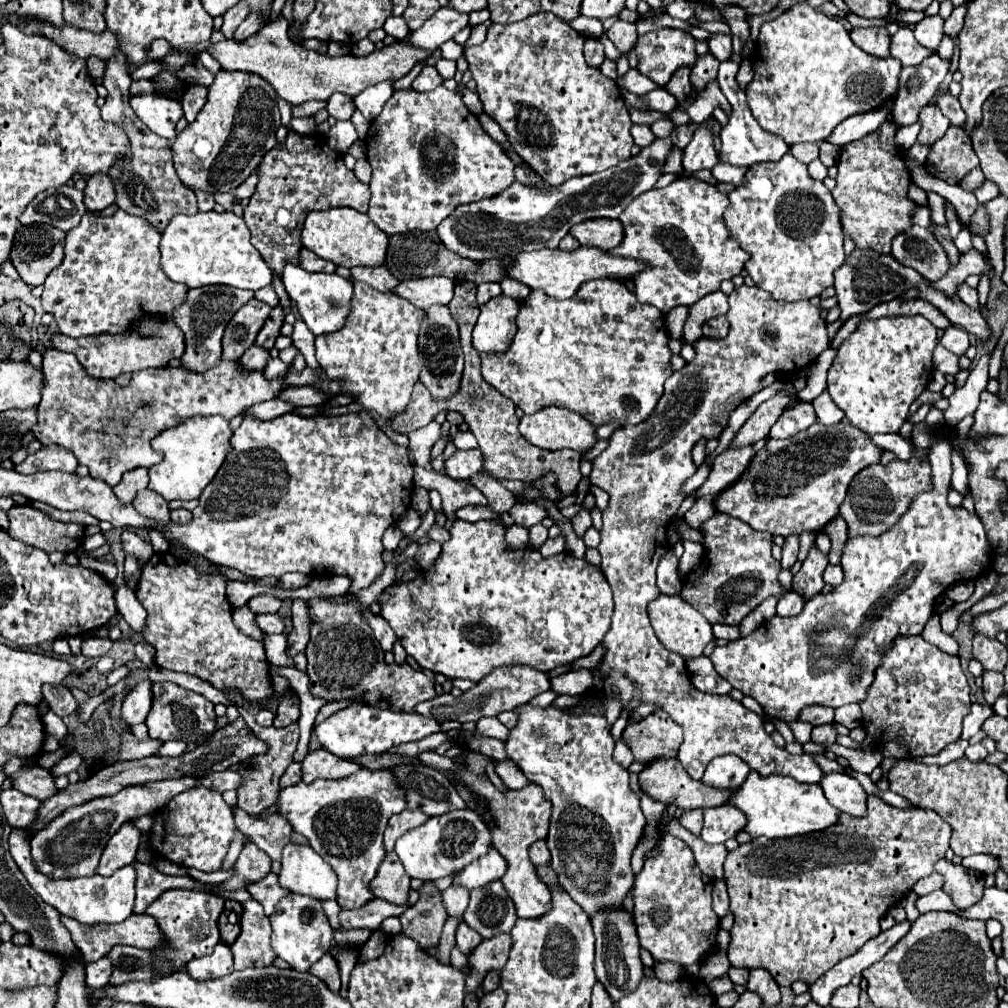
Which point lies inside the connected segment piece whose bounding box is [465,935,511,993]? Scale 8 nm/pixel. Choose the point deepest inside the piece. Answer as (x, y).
(492, 954)

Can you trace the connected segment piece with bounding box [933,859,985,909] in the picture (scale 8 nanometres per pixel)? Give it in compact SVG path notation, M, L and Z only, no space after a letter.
M939 859L933 871L943 875L943 889L959 909L967 909L981 899L985 887L981 883L981 875L975 869L955 865L947 859Z

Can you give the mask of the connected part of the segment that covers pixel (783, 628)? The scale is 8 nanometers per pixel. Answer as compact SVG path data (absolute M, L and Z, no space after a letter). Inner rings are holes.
M941 435L935 439L937 441L933 441L933 449L929 453L933 461L935 489L917 495L909 513L905 513L905 517L901 517L889 533L847 541L841 557L845 581L839 587L807 601L797 617L775 615L759 625L751 635L713 651L713 665L717 673L727 679L733 689L753 697L769 717L793 723L807 705L829 705L837 709L847 703L863 701L869 685L873 683L873 671L893 643L893 637L901 633L919 635L933 613L933 603L941 597L941 593L945 593L945 589L949 589L949 585L953 585L953 581L973 581L989 567L991 547L981 519L963 507L951 507L947 503L951 483L951 441Z

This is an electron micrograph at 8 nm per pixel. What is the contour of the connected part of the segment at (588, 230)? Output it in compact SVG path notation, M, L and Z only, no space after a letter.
M589 219L573 225L569 235L573 235L581 245L609 251L621 243L621 223L617 219Z

